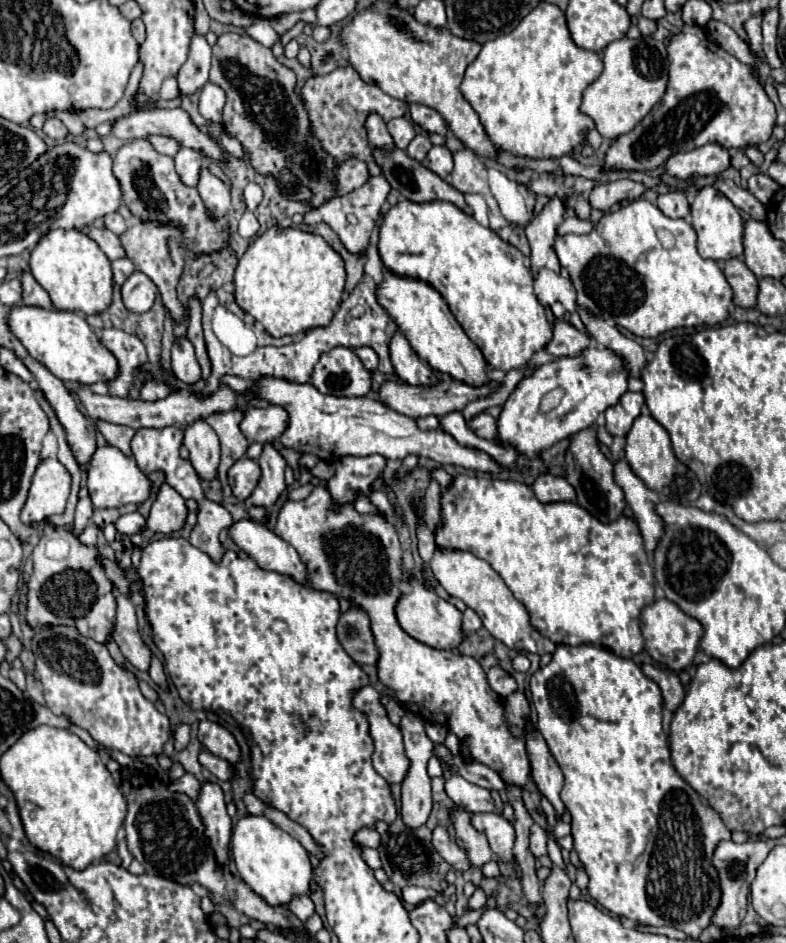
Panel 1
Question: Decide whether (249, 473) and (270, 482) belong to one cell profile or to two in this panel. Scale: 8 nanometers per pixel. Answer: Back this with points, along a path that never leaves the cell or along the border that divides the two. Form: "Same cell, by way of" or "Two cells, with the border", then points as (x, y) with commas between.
Two cells, with the border (243, 503), (252, 495), (252, 492), (254, 492), (256, 486), (260, 483), (261, 468), (257, 461)

